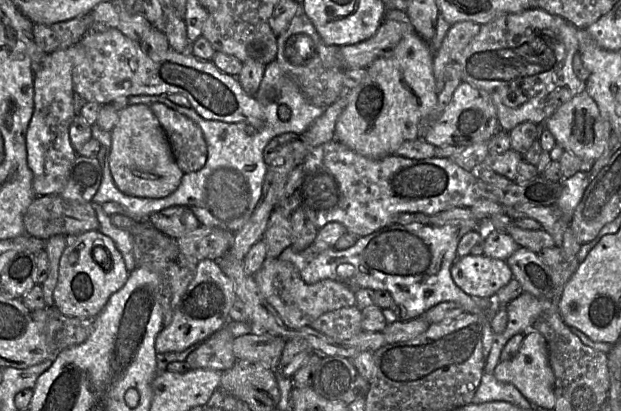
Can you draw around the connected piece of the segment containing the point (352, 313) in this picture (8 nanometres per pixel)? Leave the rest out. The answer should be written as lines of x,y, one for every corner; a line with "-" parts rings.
357,306
343,307
324,313
310,327
336,341
343,341
363,330
362,319
362,310

